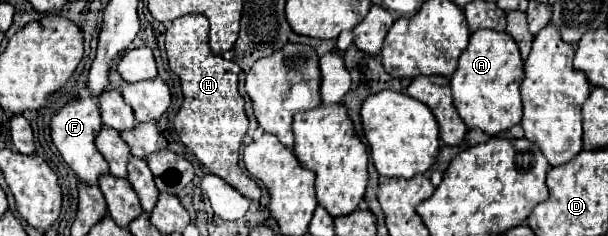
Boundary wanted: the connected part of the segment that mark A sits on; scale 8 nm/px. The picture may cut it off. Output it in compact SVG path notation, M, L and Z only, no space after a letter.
M475 32L459 58L457 72L451 76L453 106L469 130L479 128L487 136L497 136L521 122L521 80L523 60L519 48L515 48L515 40L505 32Z

